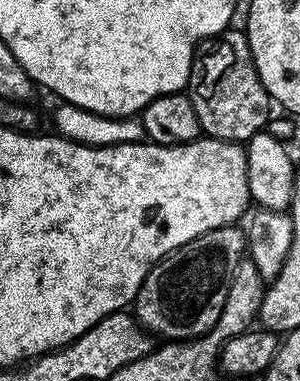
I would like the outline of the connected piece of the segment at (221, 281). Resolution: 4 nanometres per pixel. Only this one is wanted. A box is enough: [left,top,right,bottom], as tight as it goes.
[133,224,246,342]

